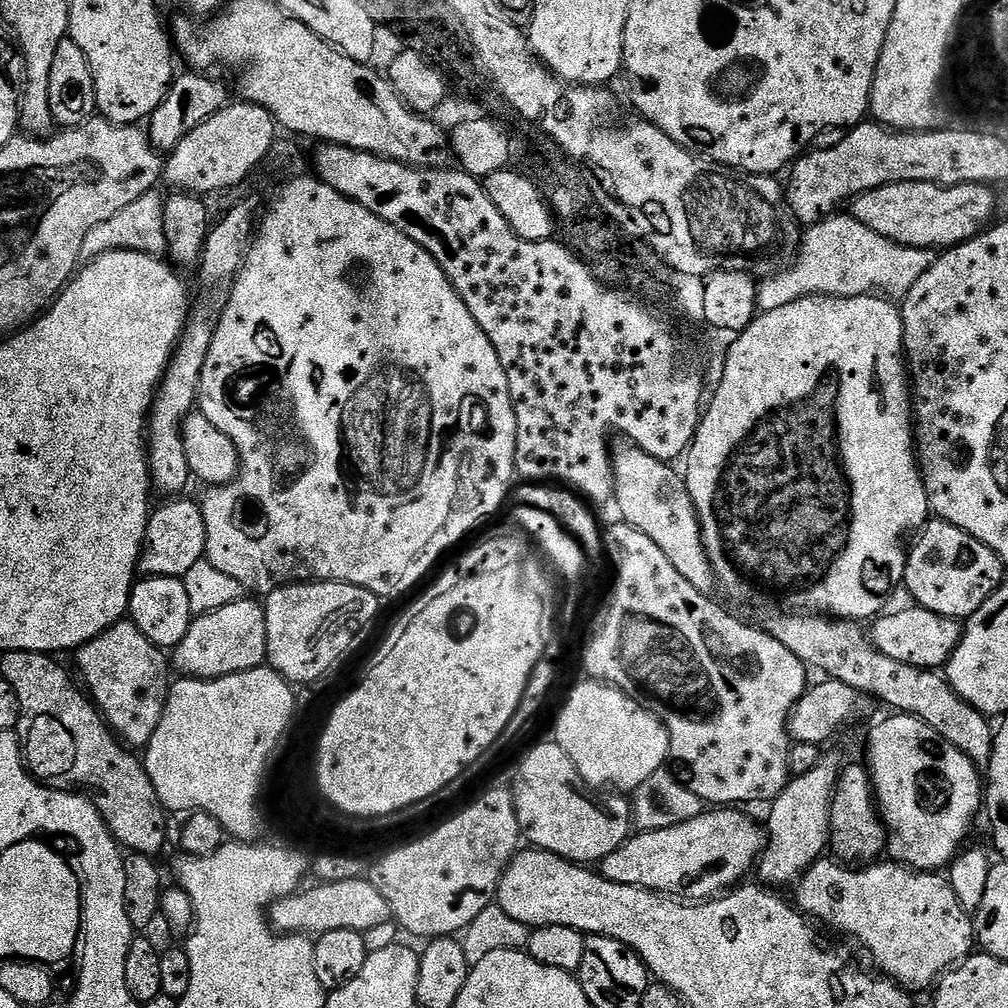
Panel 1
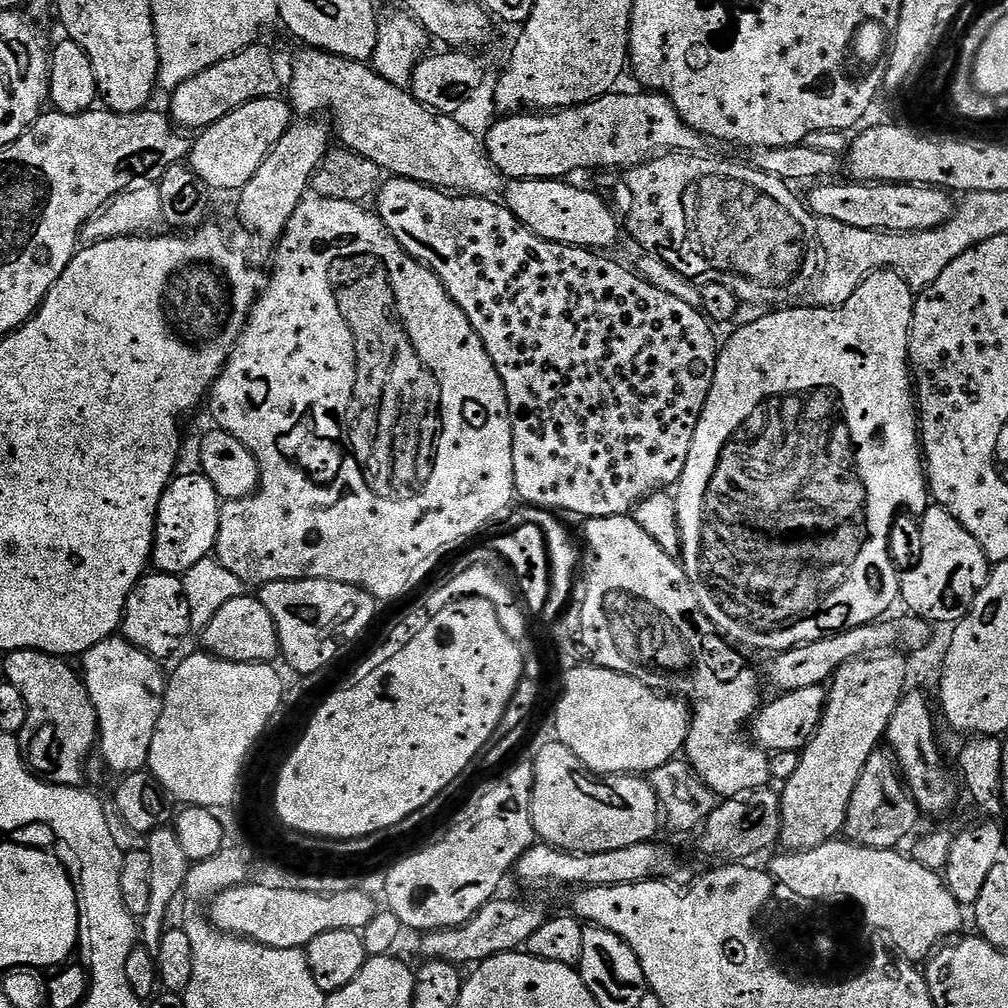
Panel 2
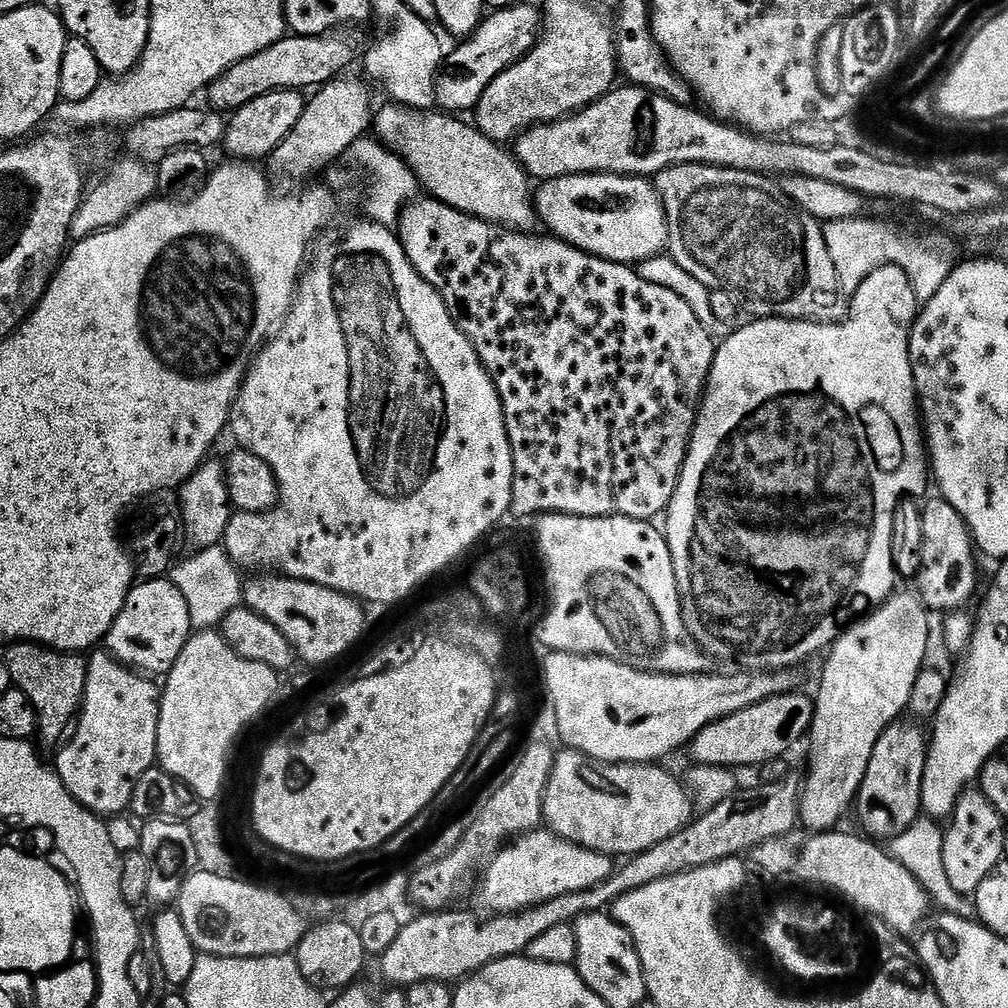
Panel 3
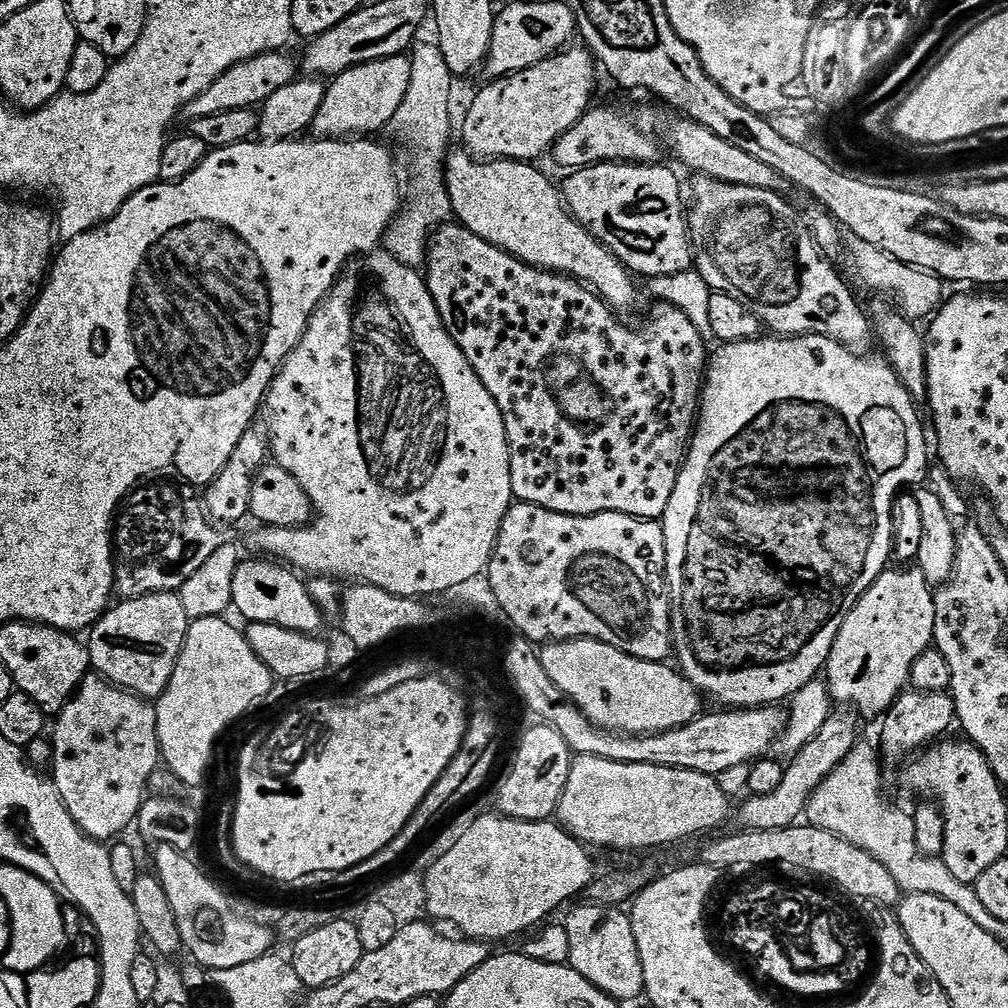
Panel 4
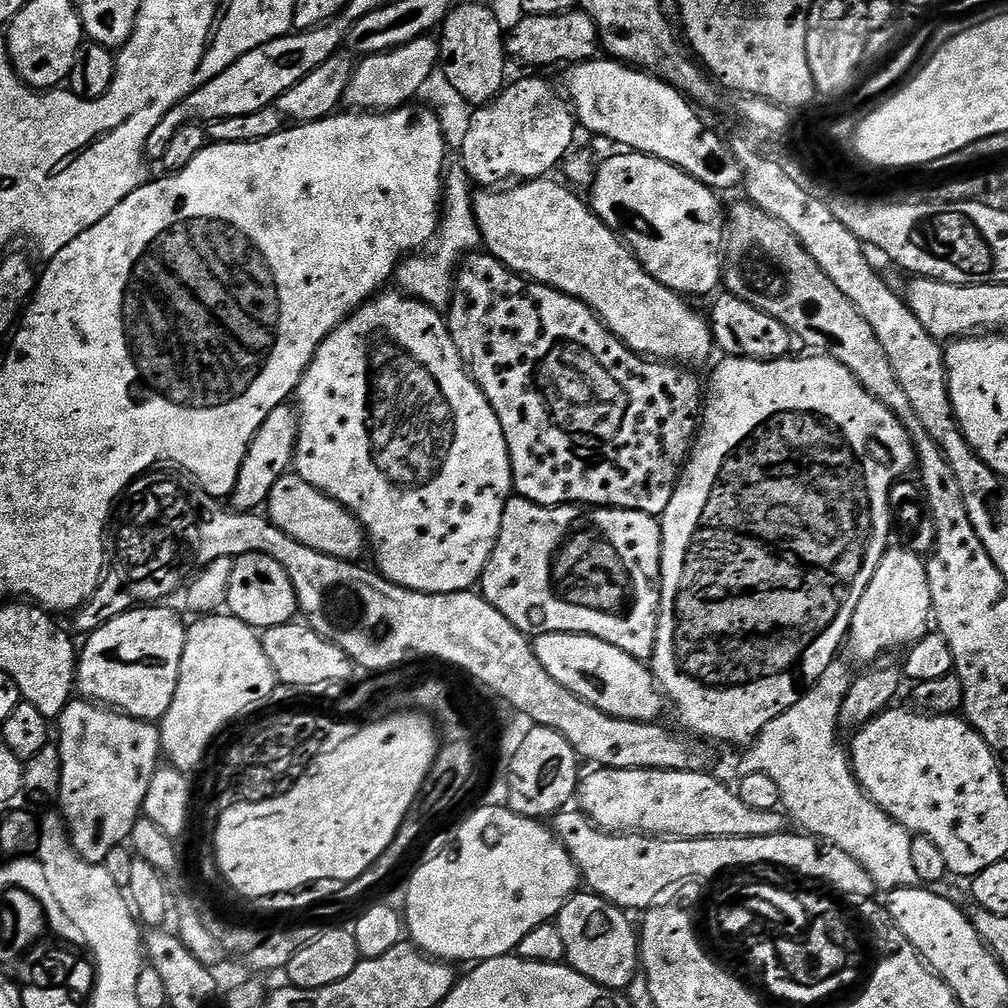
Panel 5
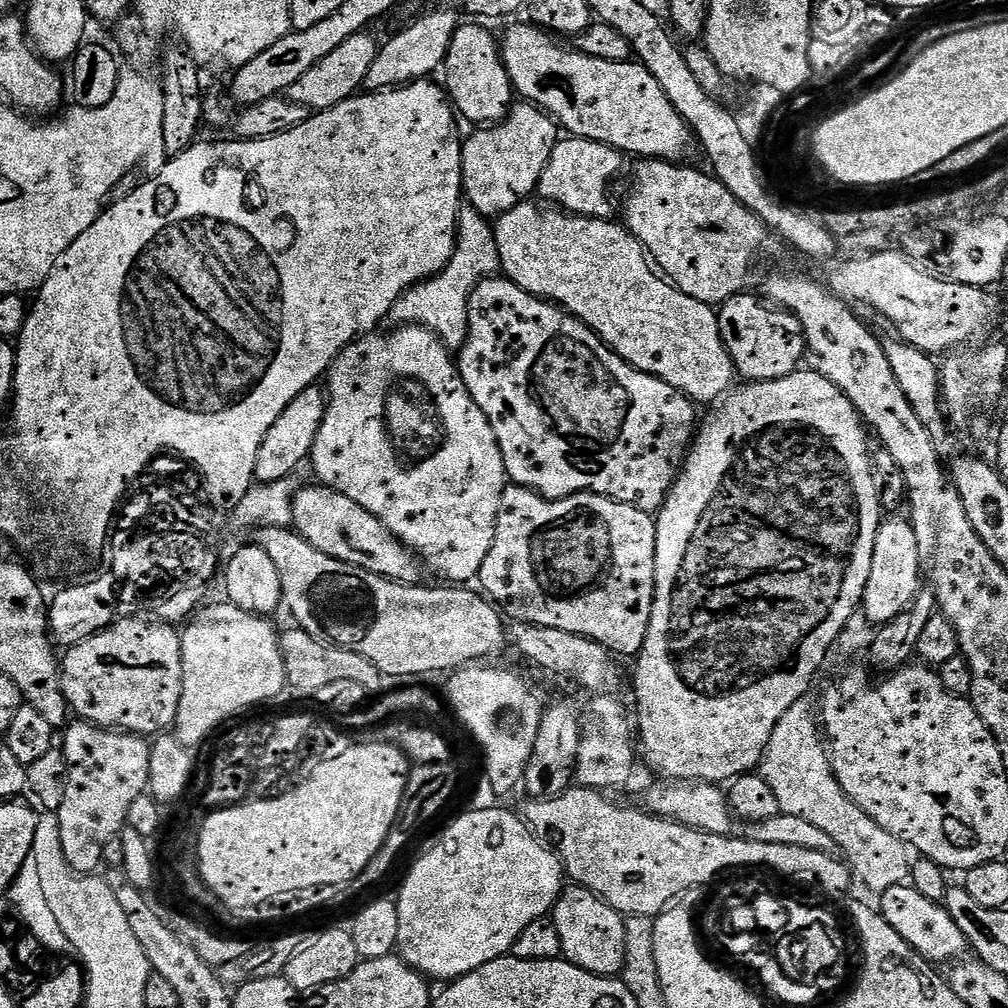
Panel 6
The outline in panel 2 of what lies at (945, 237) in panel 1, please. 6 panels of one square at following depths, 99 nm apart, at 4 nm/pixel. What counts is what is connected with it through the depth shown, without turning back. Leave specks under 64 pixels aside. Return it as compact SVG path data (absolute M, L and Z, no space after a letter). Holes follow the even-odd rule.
M820 182L809 196L806 207L821 220L858 226L875 232L921 232L945 224L954 211L954 200L945 189L918 184L878 184L875 182ZM952 200L953 204L952 204Z

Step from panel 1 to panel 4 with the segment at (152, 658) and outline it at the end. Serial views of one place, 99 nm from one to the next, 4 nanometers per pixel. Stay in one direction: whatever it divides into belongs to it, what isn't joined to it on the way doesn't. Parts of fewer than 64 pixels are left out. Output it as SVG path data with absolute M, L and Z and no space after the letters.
M89 674L84 677L75 696L55 717L54 724L50 778L55 782L58 794L62 794L62 802L66 810L70 810L70 818L74 818L74 822L78 822L80 829L92 840L115 841L119 832L135 825L149 791L148 780L162 764L155 703L109 684L99 674Z

